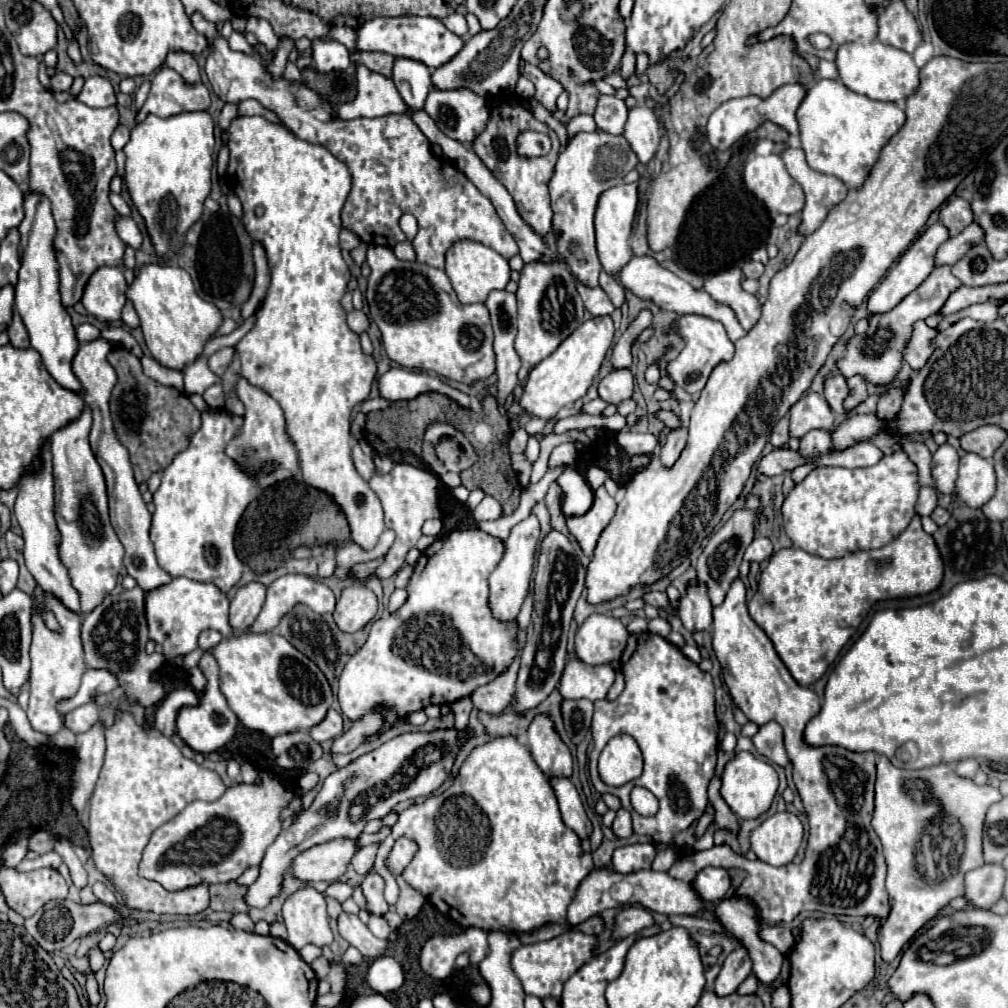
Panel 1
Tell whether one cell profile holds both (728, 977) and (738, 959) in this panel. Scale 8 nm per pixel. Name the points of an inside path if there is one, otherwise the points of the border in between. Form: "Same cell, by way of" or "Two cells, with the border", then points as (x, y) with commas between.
Same cell, by way of (729, 967)

